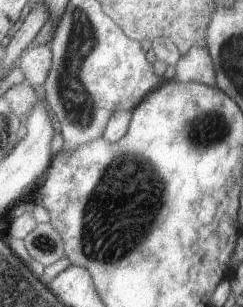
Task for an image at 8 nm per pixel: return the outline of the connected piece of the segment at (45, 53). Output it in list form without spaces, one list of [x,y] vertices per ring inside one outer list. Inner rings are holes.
[[[47,44],[30,46],[24,52],[19,66],[24,74],[25,82],[34,87],[42,86],[46,82],[52,61],[53,52]]]

